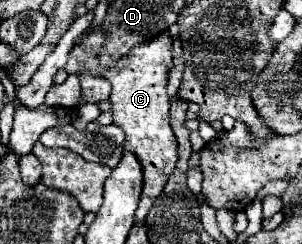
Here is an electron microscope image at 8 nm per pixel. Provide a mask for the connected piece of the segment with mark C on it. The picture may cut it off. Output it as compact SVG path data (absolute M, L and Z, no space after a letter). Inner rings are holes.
M160 32L156 38L142 46L134 46L126 56L118 60L116 66L104 72L104 78L112 84L110 104L114 112L114 124L126 134L124 150L134 152L144 168L144 190L136 210L136 220L144 220L154 198L166 186L166 160L172 160L172 150L176 150L176 138L170 124L158 128L156 118L168 118L170 96L166 94L168 72L172 68L172 38L168 32ZM156 130L160 132L156 136Z

